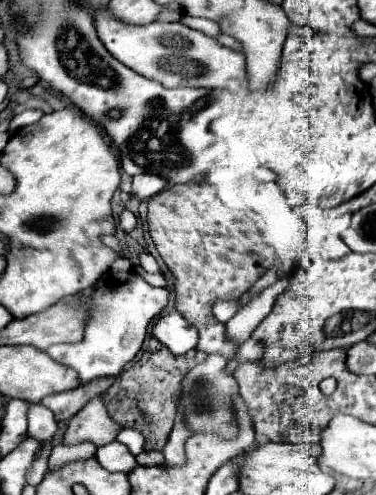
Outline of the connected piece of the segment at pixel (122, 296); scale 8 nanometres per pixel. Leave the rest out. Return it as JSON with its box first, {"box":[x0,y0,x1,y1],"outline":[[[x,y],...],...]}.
{"box":[46,270,168,384],"outline":[[[108,270],[90,288],[80,290],[78,294],[66,296],[60,302],[66,306],[80,308],[84,304],[82,298],[90,298],[88,300],[90,316],[86,320],[84,338],[76,344],[50,346],[46,354],[52,356],[56,362],[76,370],[80,376],[80,382],[88,384],[90,380],[100,376],[118,376],[122,368],[136,356],[136,352],[142,348],[142,342],[146,338],[150,320],[154,320],[166,308],[168,292],[166,288],[150,286],[134,270],[128,270],[128,272]]]}

